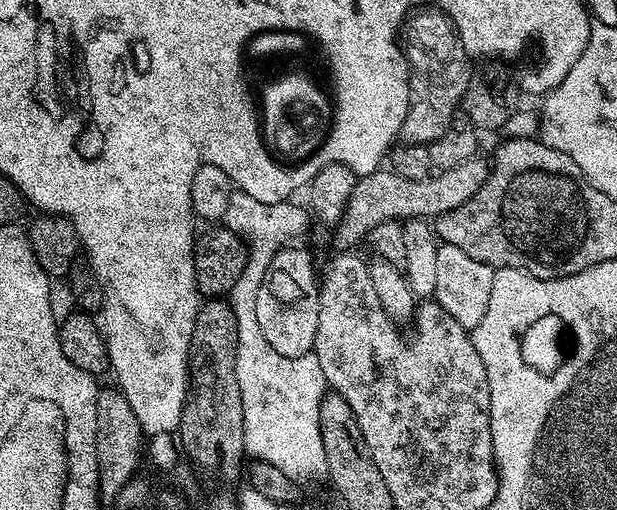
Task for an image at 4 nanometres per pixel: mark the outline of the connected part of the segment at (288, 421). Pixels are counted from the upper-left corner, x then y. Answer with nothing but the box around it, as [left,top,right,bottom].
[221,190,329,482]

